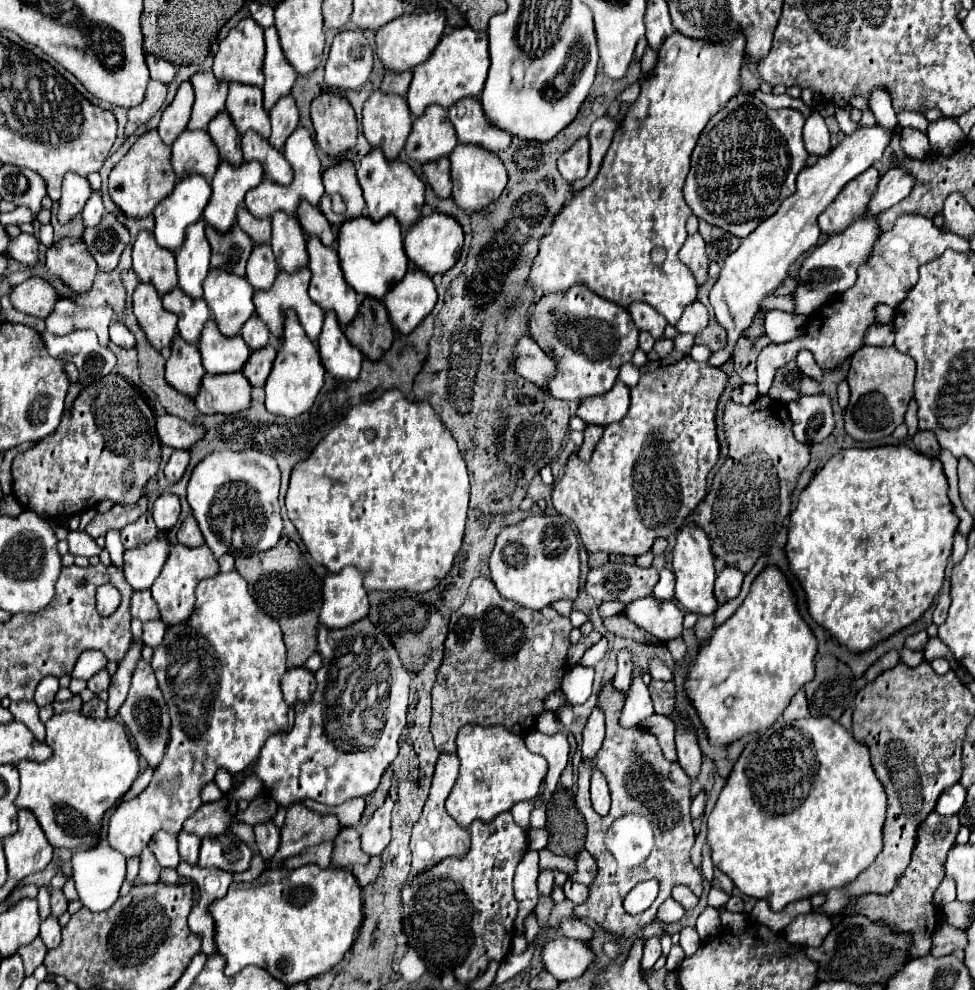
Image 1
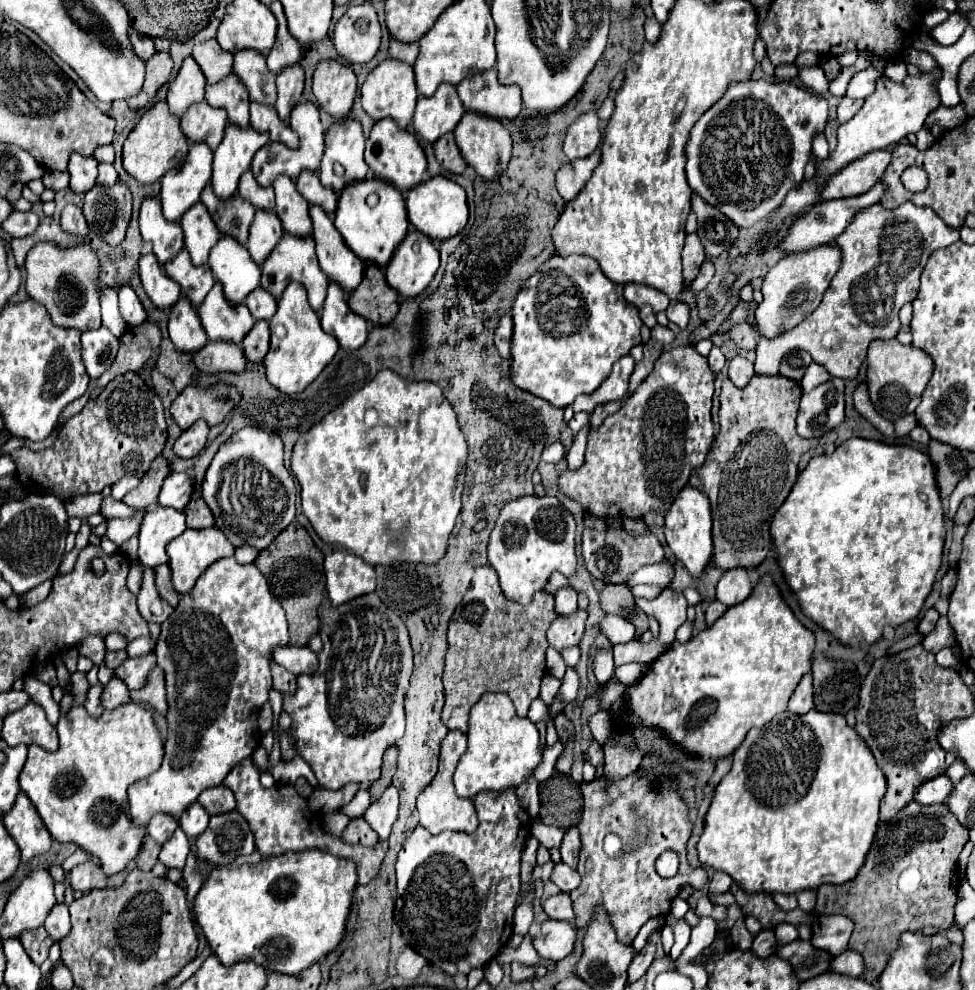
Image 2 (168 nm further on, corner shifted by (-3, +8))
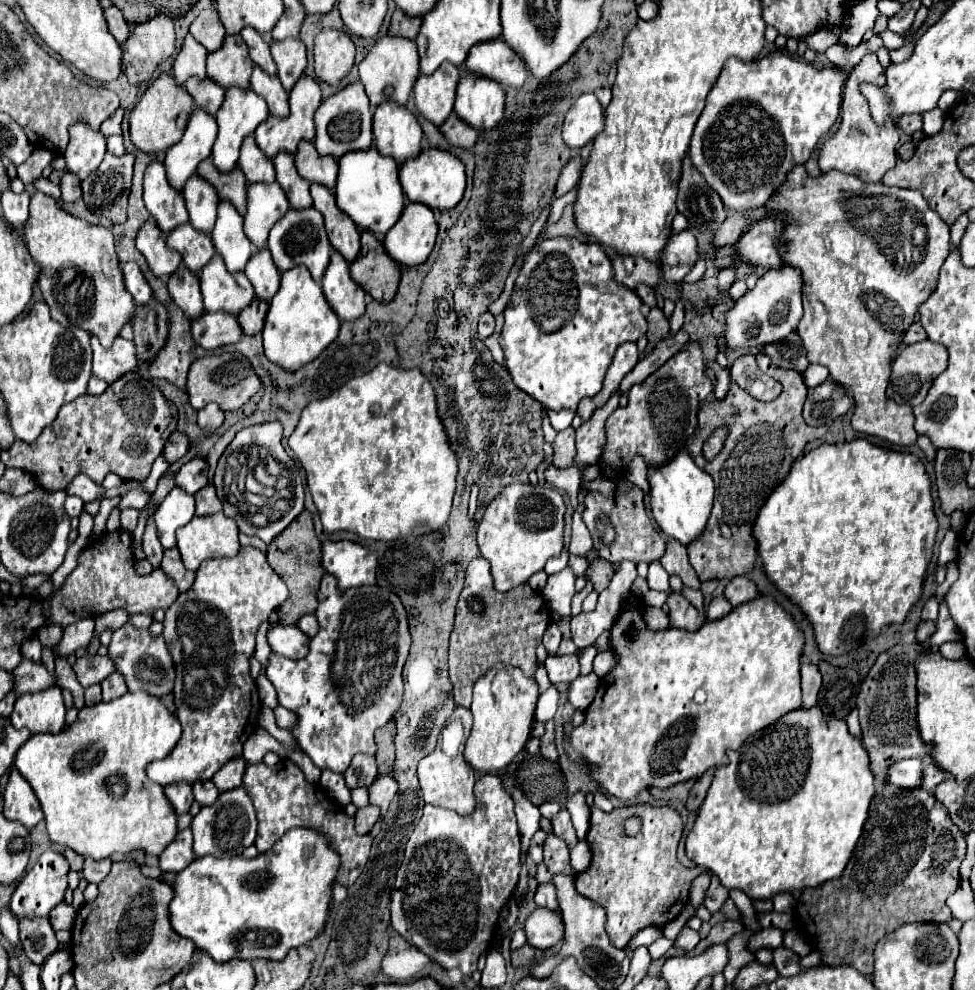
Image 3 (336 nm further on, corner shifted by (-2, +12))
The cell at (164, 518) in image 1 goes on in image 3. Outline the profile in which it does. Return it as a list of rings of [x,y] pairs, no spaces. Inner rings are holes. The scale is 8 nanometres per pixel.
[[[194,458],[182,464],[182,468],[176,474],[176,486],[186,488],[186,492],[196,494],[206,484],[208,484],[208,462],[204,458]]]

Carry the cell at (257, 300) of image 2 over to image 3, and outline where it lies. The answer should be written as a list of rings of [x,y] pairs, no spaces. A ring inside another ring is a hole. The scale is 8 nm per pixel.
[[[268,246],[256,250],[248,264],[244,274],[250,278],[250,282],[254,284],[256,290],[256,298],[260,300],[270,300],[274,296],[274,292],[278,292],[278,284],[280,284],[280,270],[276,268]]]

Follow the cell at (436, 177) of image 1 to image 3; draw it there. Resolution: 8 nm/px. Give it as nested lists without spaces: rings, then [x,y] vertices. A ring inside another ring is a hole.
[[[454,112],[446,118],[446,122],[440,126],[440,130],[446,134],[446,138],[450,140],[452,146],[462,146],[466,150],[470,150],[478,138],[478,130],[472,128],[470,124],[466,124],[464,120],[460,120]]]

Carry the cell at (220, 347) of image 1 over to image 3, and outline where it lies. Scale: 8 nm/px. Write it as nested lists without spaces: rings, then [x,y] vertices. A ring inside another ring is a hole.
[[[222,256],[214,258],[200,272],[200,288],[204,296],[206,312],[230,312],[238,314],[250,300],[254,300],[254,288],[244,272],[230,274]]]

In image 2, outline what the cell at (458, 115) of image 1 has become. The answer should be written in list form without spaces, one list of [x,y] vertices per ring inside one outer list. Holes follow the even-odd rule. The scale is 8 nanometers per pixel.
[[[495,68],[483,72],[481,80],[483,80],[483,86],[475,92],[471,88],[473,78],[467,78],[467,80],[463,80],[463,84],[457,86],[457,94],[459,94],[459,100],[463,102],[465,110],[471,114],[477,114],[477,116],[497,118],[501,122],[517,118],[523,108],[519,88],[499,84]]]

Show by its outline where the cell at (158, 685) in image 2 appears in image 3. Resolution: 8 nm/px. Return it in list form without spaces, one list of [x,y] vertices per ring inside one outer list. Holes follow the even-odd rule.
[[[130,622],[124,624],[122,628],[114,630],[112,634],[112,642],[108,646],[108,656],[112,658],[116,670],[124,676],[126,684],[130,686],[138,686],[138,690],[146,690],[152,692],[154,696],[164,696],[168,692],[172,692],[174,688],[174,662],[172,656],[168,652],[166,642],[162,640],[162,636],[152,636],[148,628],[134,628]]]

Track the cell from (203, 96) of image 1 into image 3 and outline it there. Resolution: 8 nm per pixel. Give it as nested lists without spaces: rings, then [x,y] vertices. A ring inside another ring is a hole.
[[[214,8],[210,10],[202,10],[196,20],[190,24],[190,34],[208,50],[208,52],[214,52],[220,48],[224,36],[226,36],[226,30],[222,28],[222,22],[220,22],[220,16]]]

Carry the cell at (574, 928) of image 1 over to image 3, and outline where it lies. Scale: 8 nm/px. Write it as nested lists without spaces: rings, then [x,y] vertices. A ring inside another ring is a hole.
[[[538,884],[536,888],[536,894],[534,894],[534,902],[536,906],[542,906],[542,908],[548,908],[548,910],[556,910],[558,908],[558,902],[556,902],[556,888],[554,884]]]

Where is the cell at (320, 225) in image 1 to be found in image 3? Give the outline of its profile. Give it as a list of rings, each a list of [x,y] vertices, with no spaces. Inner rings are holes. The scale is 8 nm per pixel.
[[[302,140],[294,154],[298,174],[310,182],[334,188],[338,176],[338,160],[334,156],[320,156],[314,142]]]

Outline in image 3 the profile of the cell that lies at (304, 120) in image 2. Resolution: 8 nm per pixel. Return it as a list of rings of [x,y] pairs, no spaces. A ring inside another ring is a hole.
[[[302,76],[294,88],[290,90],[290,114],[286,118],[280,116],[268,116],[266,122],[262,122],[256,130],[256,142],[258,146],[268,154],[268,156],[276,156],[280,150],[288,150],[290,154],[296,152],[296,146],[300,140],[314,140],[314,112],[318,108],[318,104],[322,102],[322,92],[320,86],[316,82],[316,78],[312,76]]]

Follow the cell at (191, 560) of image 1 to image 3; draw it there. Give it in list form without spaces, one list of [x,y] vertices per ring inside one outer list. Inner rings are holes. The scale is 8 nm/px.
[[[224,512],[196,516],[178,528],[178,548],[188,570],[196,572],[202,560],[234,556],[240,550],[238,526]]]

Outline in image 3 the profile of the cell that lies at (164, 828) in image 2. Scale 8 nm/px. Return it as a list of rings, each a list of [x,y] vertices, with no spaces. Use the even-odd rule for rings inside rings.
[[[180,782],[180,784],[168,784],[164,788],[168,800],[174,804],[174,810],[180,814],[188,812],[192,802],[194,802],[194,794],[192,794],[192,784],[190,782]]]

